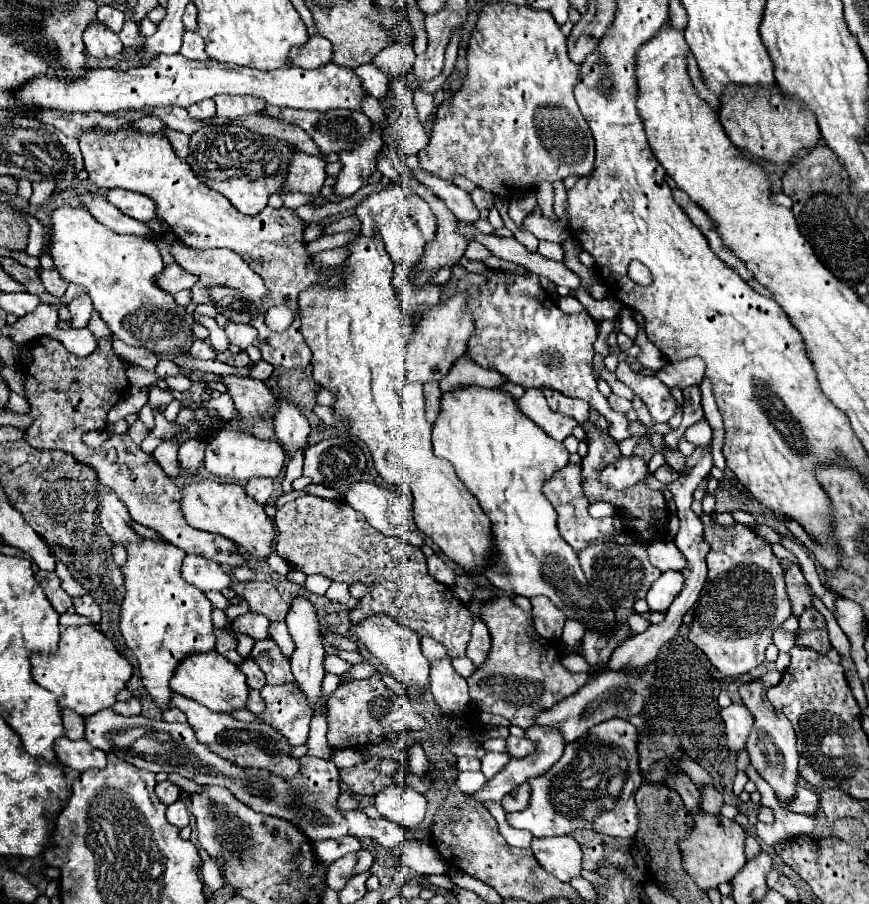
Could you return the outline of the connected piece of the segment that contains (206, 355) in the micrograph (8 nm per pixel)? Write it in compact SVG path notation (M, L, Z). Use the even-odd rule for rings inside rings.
M195 340L189 354L195 358L201 358L201 360L215 360L217 358L217 352L205 340Z

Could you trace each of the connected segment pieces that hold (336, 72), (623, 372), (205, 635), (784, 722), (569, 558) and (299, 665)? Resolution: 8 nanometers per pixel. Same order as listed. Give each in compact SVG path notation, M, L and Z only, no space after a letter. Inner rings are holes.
M181 54L159 56L149 66L131 68L127 72L117 72L113 68L93 68L87 70L83 78L77 80L53 80L53 78L33 78L25 88L17 92L17 98L25 104L33 104L37 108L53 108L63 112L123 112L123 110L141 110L145 106L181 106L187 108L205 98L213 98L219 94L231 96L257 96L263 98L271 106L287 106L301 110L335 110L347 108L357 110L365 98L365 90L361 88L359 78L351 68L341 68L333 62L317 68L317 70L301 70L301 68L281 68L281 70L255 70L241 68L217 60L189 60Z
M619 362L615 374L625 386L629 386L635 392L635 396L639 396L645 402L655 422L667 422L675 414L677 400L671 396L669 388L657 376L637 374L629 368L627 362Z
M141 538L125 544L127 562L121 572L125 578L125 598L121 604L121 634L129 650L135 652L143 686L149 690L161 710L169 708L169 680L183 656L209 652L215 648L211 602L207 596L187 584L181 576L181 562L187 556L167 540Z
M777 670L775 672L767 672L761 678L739 686L739 696L741 696L743 704L749 708L749 712L755 718L753 730L751 730L751 734L747 738L747 752L749 752L751 764L757 768L761 778L765 778L769 782L769 786L775 790L775 794L781 800L789 802L793 798L793 794L795 794L795 786L797 786L797 780L799 780L799 774L797 774L799 754L797 754L797 748L795 748L795 732L793 732L789 720L783 714L779 714L765 700L767 688L777 684L779 680L781 680L781 674Z
M465 386L465 388L455 388L455 390L451 390L451 392L445 392L445 394L441 396L441 412L439 412L439 418L437 418L435 424L433 424L433 450L435 450L435 456L437 456L437 458L449 460L449 462L453 464L457 476L463 480L463 484L467 486L467 490L479 500L483 512L485 512L487 518L491 520L493 534L495 534L493 540L495 540L495 548L497 548L497 550L495 550L495 556L493 556L493 564L483 572L483 576L485 576L497 590L501 590L501 592L505 592L505 594L509 594L509 596L521 594L521 596L527 596L527 598L533 598L533 596L537 596L537 594L543 594L543 596L551 598L551 602L553 602L557 608L561 608L565 616L577 618L579 622L583 622L583 624L585 624L587 628L591 628L591 630L601 630L601 632L603 632L603 630L611 630L611 628L615 626L615 612L609 610L609 608L605 608L605 606L601 604L599 594L593 592L593 588L589 588L589 584L587 584L587 580L585 580L585 576L583 576L583 570L581 570L581 566L579 566L579 558L577 558L575 550L561 538L561 534L559 534L559 530L557 530L557 522L555 522L555 520L557 520L557 514L555 514L551 502L549 502L549 500L543 496L543 492L541 492L541 488L543 488L547 476L553 476L553 472L561 470L561 468L569 462L569 452L565 450L565 446L563 446L561 442L555 442L553 438L549 438L533 420L529 420L525 414L521 414L521 410L519 410L517 404L515 404L515 398L509 396L505 390L489 390L489 388L481 388L481 386Z
M293 598L293 604L291 604L291 610L289 610L289 616L287 616L287 628L289 628L289 634L293 636L295 640L295 652L291 656L291 672L295 676L295 684L299 686L299 690L303 692L309 708L313 710L313 714L317 714L325 704L321 700L323 692L321 692L321 680L325 676L325 670L323 670L323 656L325 656L325 646L323 646L323 638L319 634L319 628L317 628L317 614L315 614L315 608L309 600L305 598Z

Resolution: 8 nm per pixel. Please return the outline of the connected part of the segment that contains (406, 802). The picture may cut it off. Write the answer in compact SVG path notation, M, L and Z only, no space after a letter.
M391 784L375 796L375 808L383 818L397 822L405 830L415 830L425 818L427 800L411 786Z

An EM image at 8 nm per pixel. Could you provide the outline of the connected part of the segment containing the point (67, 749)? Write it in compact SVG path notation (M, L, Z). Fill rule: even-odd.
M61 738L53 744L53 750L61 766L73 768L77 772L83 772L87 768L105 768L107 764L105 752L97 750L87 740L75 742L69 738Z

